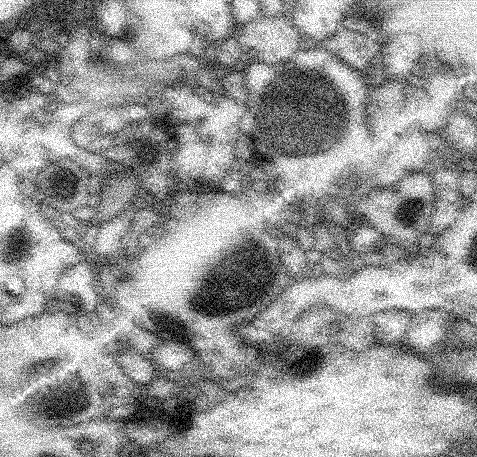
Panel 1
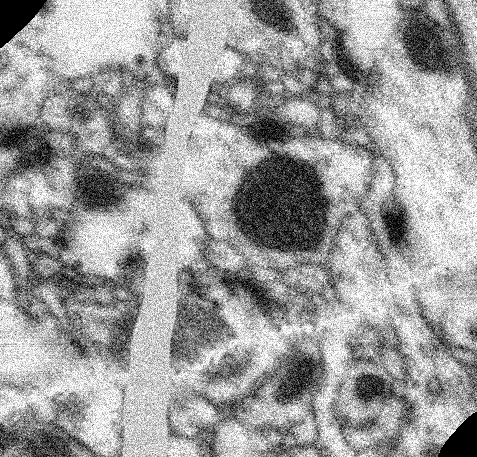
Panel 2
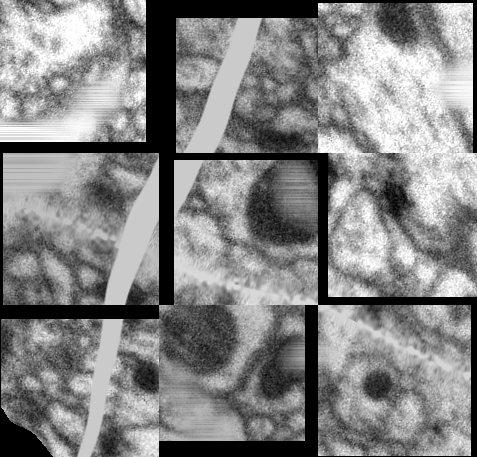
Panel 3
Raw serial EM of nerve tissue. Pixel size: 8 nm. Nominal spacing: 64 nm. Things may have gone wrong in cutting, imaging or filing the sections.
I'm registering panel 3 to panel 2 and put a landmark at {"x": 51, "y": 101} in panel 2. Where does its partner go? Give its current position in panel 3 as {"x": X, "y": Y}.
{"x": 35, "y": 97}

